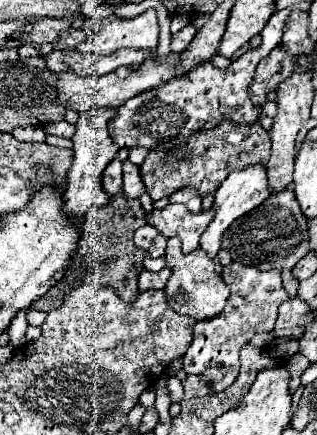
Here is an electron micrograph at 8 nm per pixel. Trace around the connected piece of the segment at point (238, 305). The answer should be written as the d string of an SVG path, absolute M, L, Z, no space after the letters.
M234 261L228 267L224 267L222 279L230 289L230 297L224 311L214 319L196 323L194 341L190 349L186 351L186 355L182 357L184 371L204 379L212 395L222 393L226 387L234 383L240 369L240 361L238 361L240 347L248 339L252 339L254 333L272 331L276 315L278 315L278 305L288 299L288 293L282 287L280 271L272 271L272 269L258 271L256 267L248 267Z

